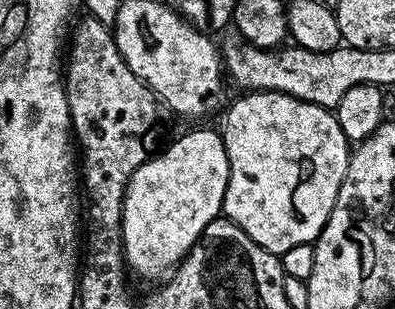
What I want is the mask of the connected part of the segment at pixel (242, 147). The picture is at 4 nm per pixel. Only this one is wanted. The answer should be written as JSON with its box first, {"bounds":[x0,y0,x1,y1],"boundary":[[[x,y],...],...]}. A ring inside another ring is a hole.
{"bounds":[224,92,351,255],"boundary":[[[246,92],[229,109],[225,117],[225,150],[229,160],[229,182],[225,192],[224,216],[247,231],[259,247],[278,255],[291,251],[291,247],[313,245],[323,231],[351,152],[351,142],[343,135],[336,116],[330,110],[295,99],[282,93]]]}

